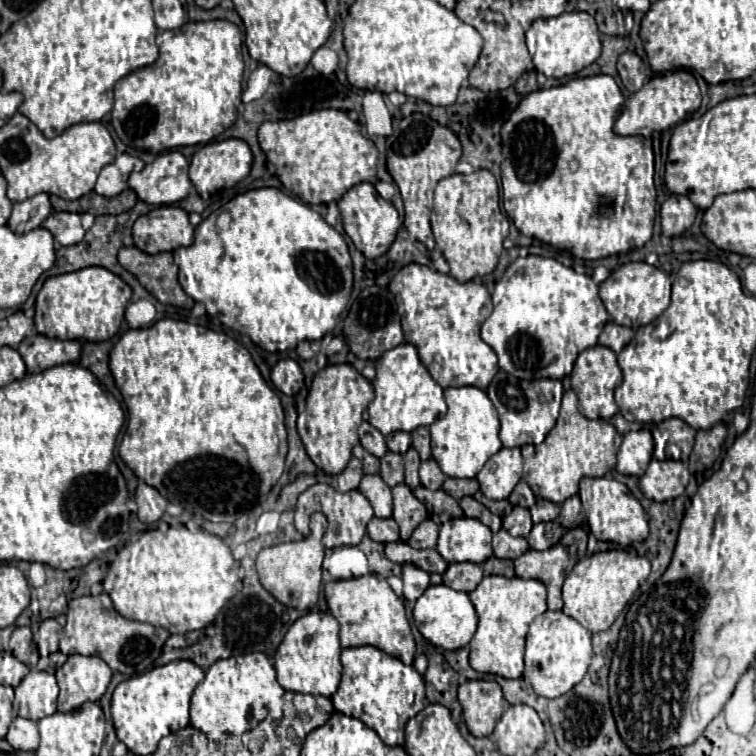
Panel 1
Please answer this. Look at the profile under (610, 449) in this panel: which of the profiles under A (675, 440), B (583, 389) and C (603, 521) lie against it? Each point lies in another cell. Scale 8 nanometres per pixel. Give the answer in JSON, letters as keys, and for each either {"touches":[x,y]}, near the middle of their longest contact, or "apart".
{"A":"apart","B":{"touches":[581,411]},"C":{"touches":[592,477]}}

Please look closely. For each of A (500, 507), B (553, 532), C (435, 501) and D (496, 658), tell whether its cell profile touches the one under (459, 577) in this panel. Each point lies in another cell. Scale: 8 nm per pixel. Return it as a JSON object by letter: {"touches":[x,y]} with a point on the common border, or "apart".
{"A":"apart","B":"apart","C":"apart","D":{"touches":[477,585]}}

